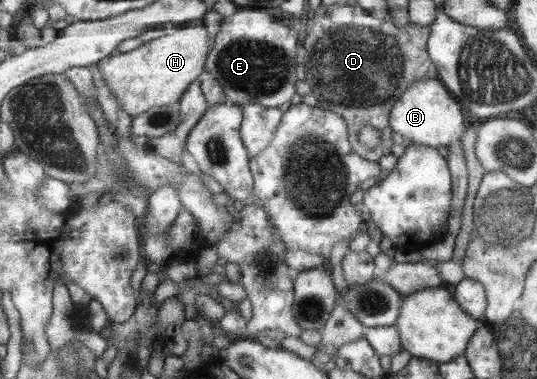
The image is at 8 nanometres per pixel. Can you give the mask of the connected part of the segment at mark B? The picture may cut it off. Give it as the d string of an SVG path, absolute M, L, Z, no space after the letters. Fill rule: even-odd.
M426 78L412 82L404 94L392 104L390 129L400 133L410 144L425 145L434 149L449 147L461 140L471 124L464 116L462 105L452 96L439 78Z

